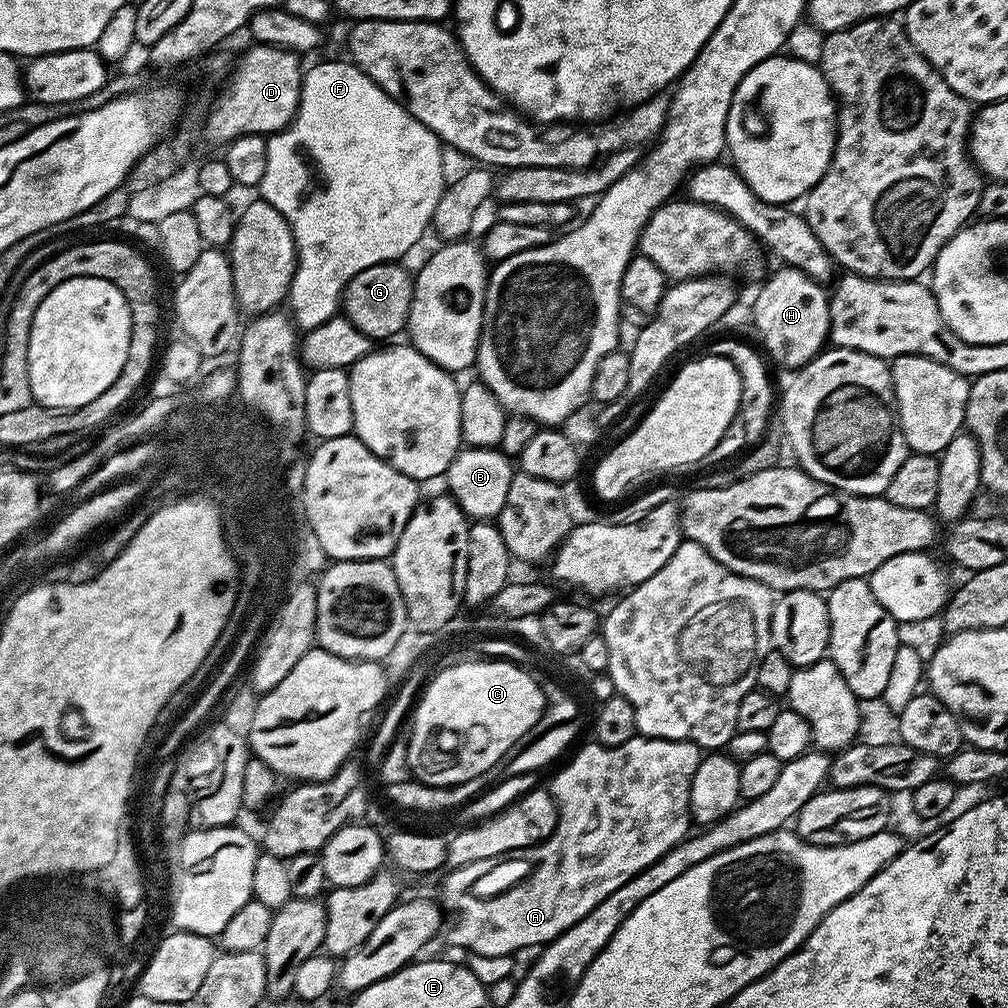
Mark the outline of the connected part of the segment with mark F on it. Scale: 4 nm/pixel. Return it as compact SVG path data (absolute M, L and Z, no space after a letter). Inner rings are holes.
M324 60L312 69L305 71L300 85L300 105L296 117L288 127L280 132L271 133L267 137L266 174L262 174L262 182L258 186L263 200L274 206L275 210L285 216L296 244L296 269L293 272L292 284L289 286L286 304L292 307L291 319L295 327L307 330L314 326L322 326L331 316L337 315L344 299L344 288L360 271L375 264L388 261L399 261L406 250L430 228L434 206L438 206L438 198L442 198L446 187L444 180L444 152L438 137L431 132L418 118L414 118L386 90L382 90L372 81L357 64L344 60Z

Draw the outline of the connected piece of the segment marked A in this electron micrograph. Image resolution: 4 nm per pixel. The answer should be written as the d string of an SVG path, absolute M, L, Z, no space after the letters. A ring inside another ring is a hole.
M639 734L632 736L630 742L622 742L622 746L607 748L601 744L589 742L585 748L578 749L573 754L572 761L553 778L552 784L550 783L551 794L556 800L556 829L542 843L532 848L523 848L518 854L520 858L529 860L534 864L532 872L524 880L518 882L500 896L484 899L476 897L471 892L471 888L479 877L490 871L496 860L492 858L478 859L476 862L468 863L465 867L453 868L448 873L445 873L448 875L445 876L442 884L443 892L440 900L447 911L452 910L455 914L450 928L445 929L444 939L446 938L447 942L452 946L466 948L469 953L485 957L512 956L520 948L532 948L538 945L538 947L547 946L553 940L557 940L562 933L570 930L570 926L574 926L579 920L586 918L590 914L590 910L594 910L594 906L598 906L607 896L614 894L614 890L618 890L618 886L630 882L632 876L636 876L642 870L649 868L654 862L658 862L675 844L680 843L689 835L690 813L688 803L690 802L690 782L694 778L694 770L698 770L701 759L701 748L697 744L691 744L688 740L659 740L658 738L650 738Z

